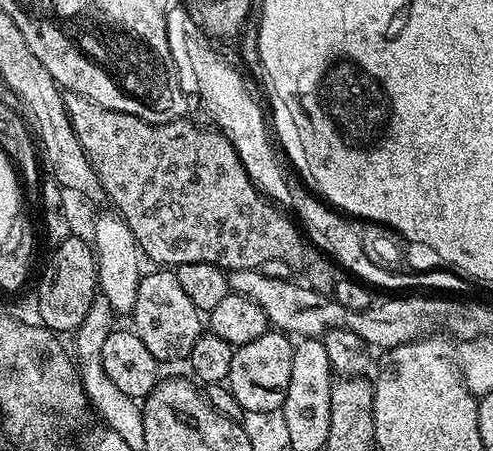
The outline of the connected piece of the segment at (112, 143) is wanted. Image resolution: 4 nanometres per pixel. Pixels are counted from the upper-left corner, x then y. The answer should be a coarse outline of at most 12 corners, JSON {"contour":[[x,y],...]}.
{"contour":[[66,93],[161,268],[294,268],[307,242],[220,130]]}

